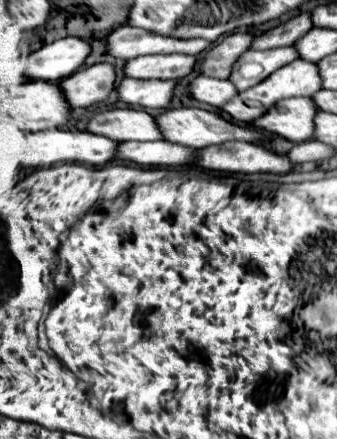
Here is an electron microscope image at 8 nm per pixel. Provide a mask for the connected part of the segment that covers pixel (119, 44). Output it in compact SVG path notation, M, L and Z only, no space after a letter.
M120 26L106 38L106 48L112 56L130 60L144 54L192 54L198 56L210 48L208 40L174 40L172 36L158 36L134 26Z

